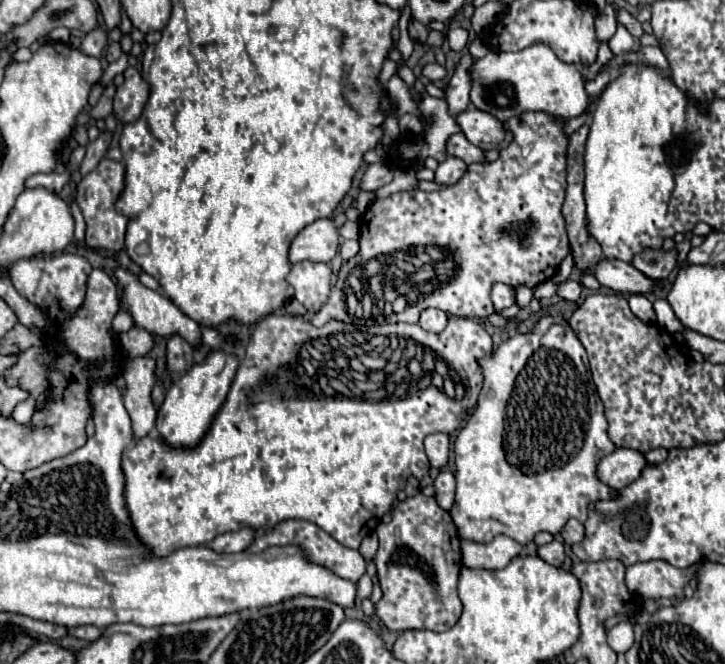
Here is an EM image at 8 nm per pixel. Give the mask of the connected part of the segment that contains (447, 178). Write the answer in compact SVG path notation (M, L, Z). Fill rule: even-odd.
M447 157L443 163L439 163L437 171L435 171L435 181L441 185L455 185L467 171L467 163L463 163L463 159L455 159L455 157Z

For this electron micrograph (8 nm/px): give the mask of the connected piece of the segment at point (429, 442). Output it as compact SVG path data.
M431 433L425 437L425 453L431 461L431 467L445 467L449 459L449 435L447 433Z

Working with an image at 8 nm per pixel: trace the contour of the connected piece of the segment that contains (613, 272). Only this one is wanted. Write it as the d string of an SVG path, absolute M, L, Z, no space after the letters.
M601 259L593 275L601 285L619 293L649 293L661 285L661 281L645 277L631 263L619 259Z

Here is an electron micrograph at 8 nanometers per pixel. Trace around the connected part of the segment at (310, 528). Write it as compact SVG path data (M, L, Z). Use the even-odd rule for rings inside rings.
M287 519L287 521L281 521L279 525L275 525L271 531L267 531L265 535L259 535L253 545L249 547L251 553L259 553L263 549L267 549L269 545L289 545L289 543L295 543L295 545L301 545L307 553L307 557L319 565L325 565L329 567L333 573L337 573L339 577L345 577L353 583L357 583L361 579L361 575L367 573L365 569L365 559L361 557L359 551L355 549L347 549L343 547L341 543L337 543L331 535L327 535L323 529L319 529L317 525L309 523L309 521L301 521L301 519Z

